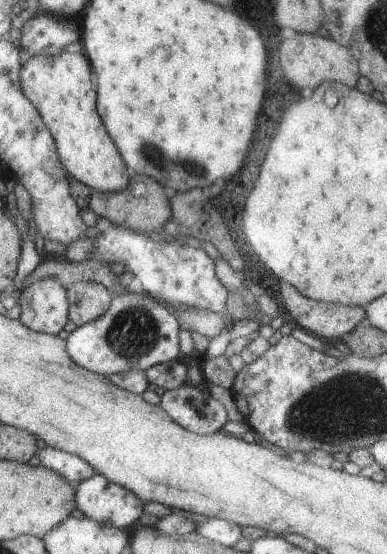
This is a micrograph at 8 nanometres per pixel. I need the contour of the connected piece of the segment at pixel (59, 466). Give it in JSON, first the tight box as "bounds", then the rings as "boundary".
{"bounds":[38,447,96,485],"boundary":[[[45,447],[38,451],[40,466],[57,471],[58,475],[65,477],[69,484],[77,485],[96,475],[95,469],[81,457],[58,448]]]}

